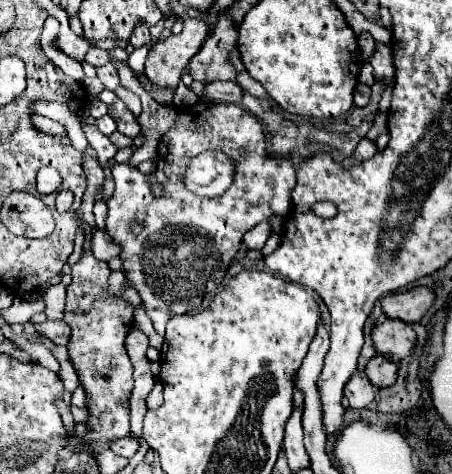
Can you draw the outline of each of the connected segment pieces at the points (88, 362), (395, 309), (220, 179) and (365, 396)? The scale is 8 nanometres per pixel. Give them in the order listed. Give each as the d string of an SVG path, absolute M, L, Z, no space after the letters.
M82 255L80 261L72 267L72 283L66 287L66 309L64 321L72 329L70 337L70 359L78 373L82 387L88 393L88 425L92 427L90 439L84 439L86 445L94 441L120 439L130 431L130 391L134 387L132 363L124 347L124 339L132 329L132 311L134 307L118 297L108 295L108 277L112 275L106 261L98 261L88 255Z
M412 287L406 291L390 293L380 303L388 317L402 319L406 323L416 323L434 305L436 293L430 287Z
M202 153L186 169L184 183L200 197L218 197L232 183L232 161L224 153Z
M356 375L344 387L344 397L348 399L348 405L352 409L366 409L374 401L374 395L376 395L376 387L372 387L368 377Z

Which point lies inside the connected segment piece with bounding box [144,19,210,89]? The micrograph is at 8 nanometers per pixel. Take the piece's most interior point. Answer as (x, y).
(167, 59)

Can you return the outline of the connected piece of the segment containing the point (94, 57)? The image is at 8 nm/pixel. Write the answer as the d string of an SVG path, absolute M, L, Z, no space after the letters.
M92 47L92 49L86 53L86 61L88 61L90 65L94 65L94 67L100 67L100 65L104 65L104 63L110 61L110 55L108 55L108 51L104 51L104 49L100 49L100 47Z

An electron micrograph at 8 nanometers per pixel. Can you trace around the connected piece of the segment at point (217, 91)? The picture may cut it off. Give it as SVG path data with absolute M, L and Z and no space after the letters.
M214 81L206 85L204 99L214 99L216 103L242 103L242 87L234 81Z

